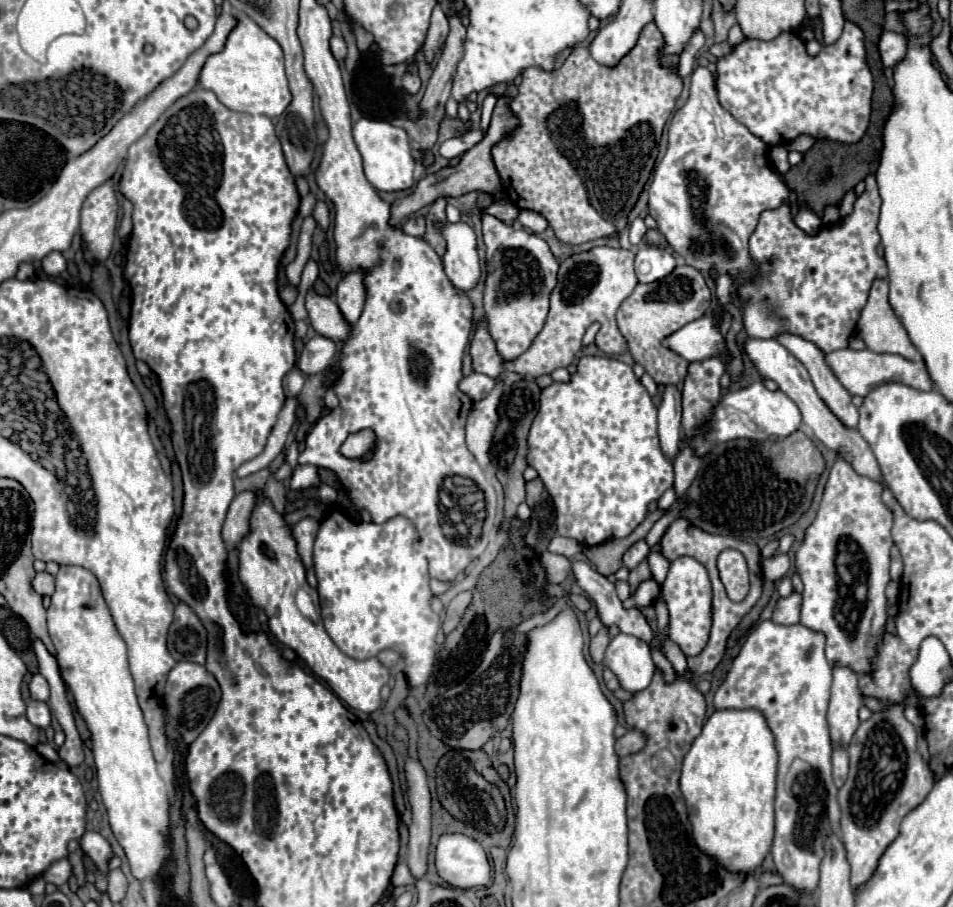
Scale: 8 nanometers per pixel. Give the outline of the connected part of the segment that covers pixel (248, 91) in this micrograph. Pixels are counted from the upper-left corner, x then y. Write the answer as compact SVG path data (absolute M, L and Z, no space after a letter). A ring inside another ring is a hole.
M235 15L235 19L237 25L229 33L225 47L219 53L207 57L199 73L199 83L205 89L211 89L217 95L217 99L233 111L279 117L291 101L283 69L283 51L279 43L271 39L247 15Z

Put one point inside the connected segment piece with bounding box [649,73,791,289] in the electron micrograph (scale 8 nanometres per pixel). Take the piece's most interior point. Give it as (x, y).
(707, 195)

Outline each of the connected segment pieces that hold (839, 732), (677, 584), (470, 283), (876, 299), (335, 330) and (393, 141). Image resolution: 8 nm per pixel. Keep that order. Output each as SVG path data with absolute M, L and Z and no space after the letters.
M847 667L833 669L831 701L827 711L833 747L847 747L859 727L857 711L861 707L861 693L857 687L857 679L857 673Z
M679 557L679 559L671 561L669 575L667 575L665 583L661 585L663 601L667 603L667 609L669 609L667 637L671 641L675 641L687 657L699 655L705 649L707 641L709 641L711 631L711 597L707 597L707 625L705 625L703 579L707 579L707 575L703 575L703 565L699 561L695 561L693 557Z
M463 221L437 223L437 229L447 243L447 249L443 253L443 267L447 277L461 291L473 289L481 275L475 247L475 231Z
M875 279L873 285L871 285L871 291L869 291L869 299L867 299L867 305L863 307L859 319L857 319L857 335L865 341L865 345L875 351L875 353L897 353L905 359L915 359L917 357L917 349L915 345L911 343L905 327L901 325L899 317L895 315L889 299L889 285L887 285L887 279Z
M309 289L305 297L305 307L311 325L319 335L329 337L333 341L343 341L349 337L349 325L343 319L335 301L331 301L329 297L321 297L313 289Z
M363 117L353 125L353 139L357 143L361 157L363 157L365 177L377 191L385 191L385 193L405 191L415 185L415 179L413 179L415 159L413 159L409 143L407 143L405 129L393 127L387 121Z

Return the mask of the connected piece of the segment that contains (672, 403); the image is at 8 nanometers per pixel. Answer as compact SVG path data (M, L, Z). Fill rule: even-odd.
M669 385L659 407L659 441L661 451L669 461L675 461L681 445L681 393Z

